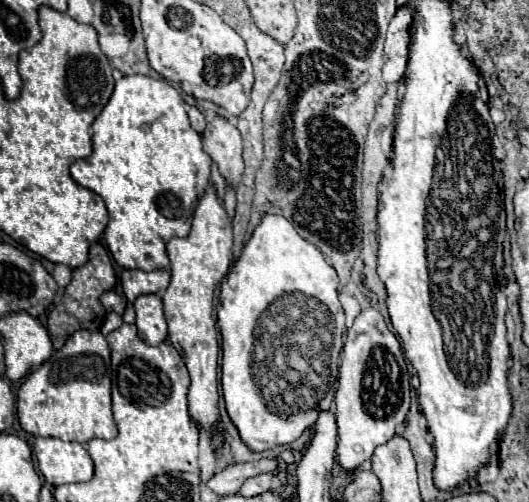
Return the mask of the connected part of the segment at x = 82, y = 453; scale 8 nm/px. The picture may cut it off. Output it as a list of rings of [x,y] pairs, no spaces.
[[[37,437],[33,453],[47,483],[89,481],[93,477],[93,459],[81,443],[65,443],[55,437]]]

